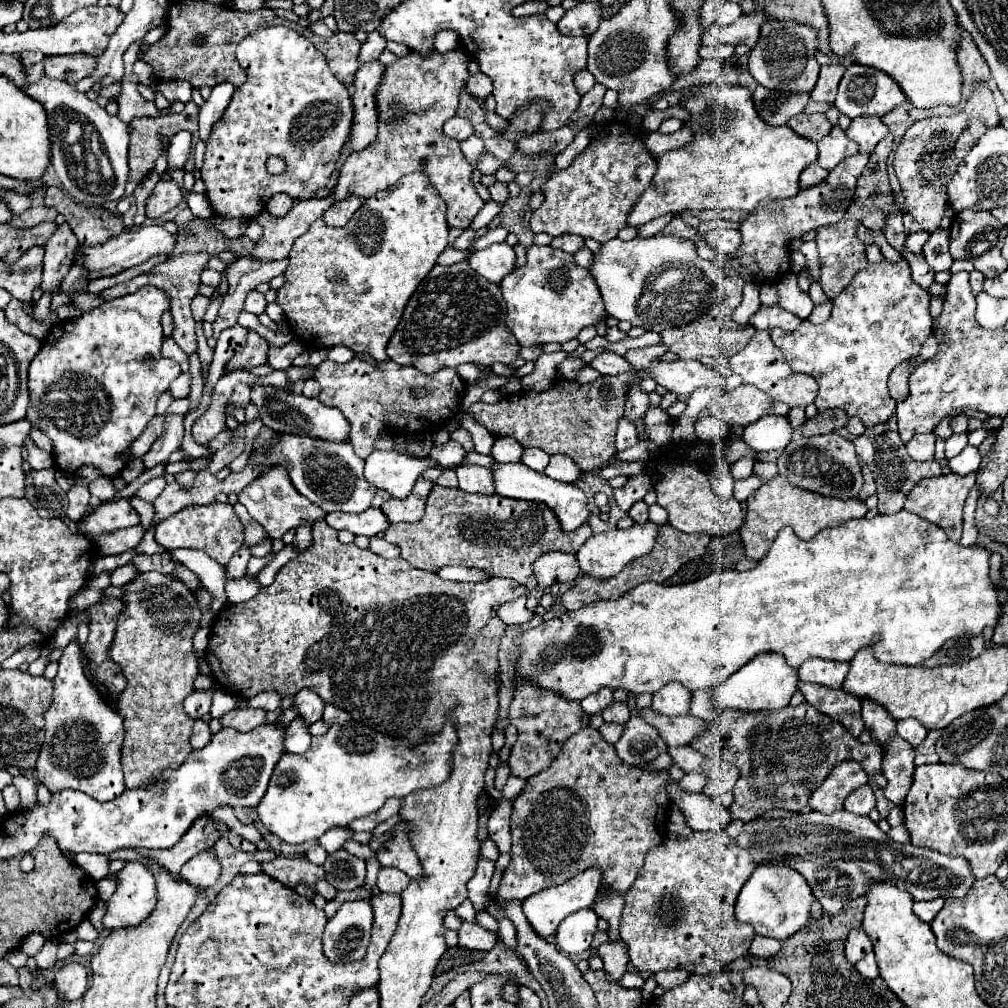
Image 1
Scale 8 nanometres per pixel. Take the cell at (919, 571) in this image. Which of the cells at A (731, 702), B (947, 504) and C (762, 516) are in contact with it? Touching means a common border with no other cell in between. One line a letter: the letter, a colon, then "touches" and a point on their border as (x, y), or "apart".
A: touches (756, 656)
B: touches (933, 524)
C: touches (810, 538)

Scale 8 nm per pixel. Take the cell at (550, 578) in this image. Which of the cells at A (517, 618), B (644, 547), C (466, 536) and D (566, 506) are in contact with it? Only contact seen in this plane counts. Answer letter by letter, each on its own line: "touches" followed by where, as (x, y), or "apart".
A: apart
B: touches (578, 563)
C: touches (542, 554)
D: apart

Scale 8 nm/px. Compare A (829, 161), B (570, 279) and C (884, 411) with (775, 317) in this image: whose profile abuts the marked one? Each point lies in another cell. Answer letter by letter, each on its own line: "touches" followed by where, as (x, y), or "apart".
A: apart
B: apart
C: touches (786, 331)

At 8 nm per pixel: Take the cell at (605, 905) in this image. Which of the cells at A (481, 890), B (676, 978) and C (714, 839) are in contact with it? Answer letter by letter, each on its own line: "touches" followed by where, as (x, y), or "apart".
A: apart
B: apart
C: touches (620, 915)

